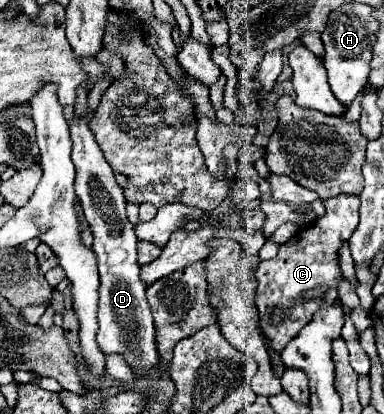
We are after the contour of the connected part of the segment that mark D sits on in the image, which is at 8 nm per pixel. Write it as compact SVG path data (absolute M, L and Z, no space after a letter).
M84 89L78 91L74 105L74 123L70 135L74 141L72 161L76 165L76 195L82 203L84 217L94 235L94 251L98 255L100 271L100 301L98 301L98 347L104 355L120 353L126 363L136 369L148 369L158 365L152 311L146 301L146 285L140 279L140 265L136 261L136 235L134 225L126 217L126 199L122 187L116 183L112 167L102 157L88 123L80 117L86 111L88 95Z

